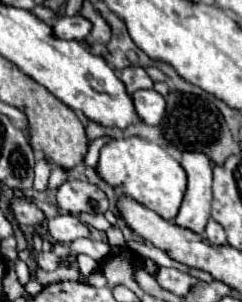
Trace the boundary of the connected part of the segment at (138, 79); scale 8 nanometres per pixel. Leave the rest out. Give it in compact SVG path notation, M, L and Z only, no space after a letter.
M126 66L118 74L120 74L122 82L126 84L126 90L130 90L130 94L140 88L150 88L150 76L146 74L146 70L142 66Z

